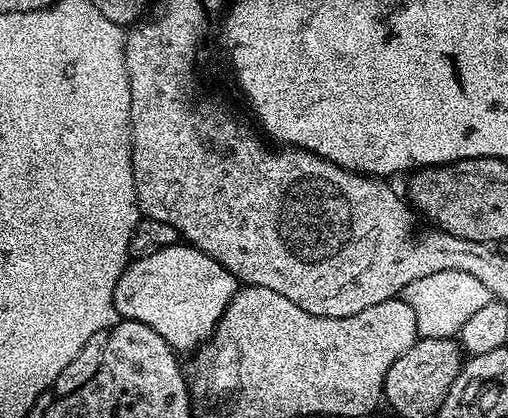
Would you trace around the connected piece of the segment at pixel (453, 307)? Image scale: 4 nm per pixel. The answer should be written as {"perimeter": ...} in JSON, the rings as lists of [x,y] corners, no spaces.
{"perimeter":[[[453,271],[430,273],[430,277],[422,277],[418,281],[414,281],[409,287],[404,288],[402,298],[414,311],[417,336],[426,339],[453,338],[459,332],[460,327],[466,325],[466,321],[470,321],[470,317],[474,317],[474,313],[478,313],[478,309],[482,309],[482,305],[486,305],[490,301],[486,285],[482,285],[482,281],[478,281],[478,277],[469,277],[467,273],[454,273]]]}

